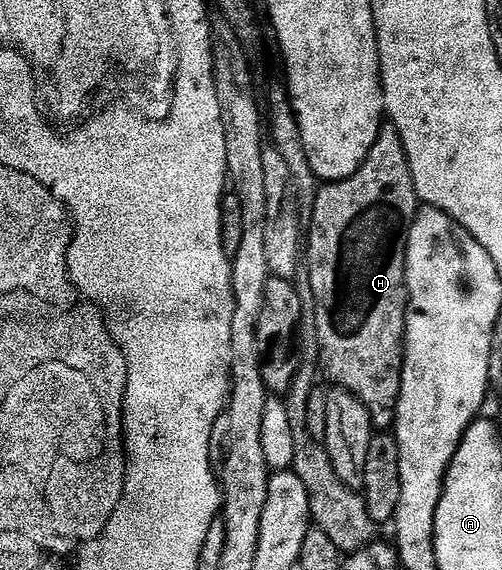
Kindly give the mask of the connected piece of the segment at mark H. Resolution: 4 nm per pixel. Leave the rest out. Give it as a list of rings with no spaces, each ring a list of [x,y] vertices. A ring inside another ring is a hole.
[[[382,125],[379,136],[367,156],[367,160],[351,176],[342,182],[326,182],[317,191],[317,199],[313,201],[311,213],[313,223],[307,226],[307,266],[309,271],[307,277],[311,284],[313,303],[315,304],[315,320],[317,321],[317,345],[321,347],[320,365],[323,367],[323,374],[333,381],[334,387],[349,390],[361,401],[367,409],[378,431],[385,432],[394,425],[397,417],[397,405],[401,395],[401,373],[405,363],[405,311],[409,309],[409,289],[405,279],[405,253],[407,252],[407,240],[409,229],[415,220],[419,209],[419,199],[415,192],[415,180],[411,176],[411,168],[407,160],[407,152],[403,148],[403,140],[393,125]]]

